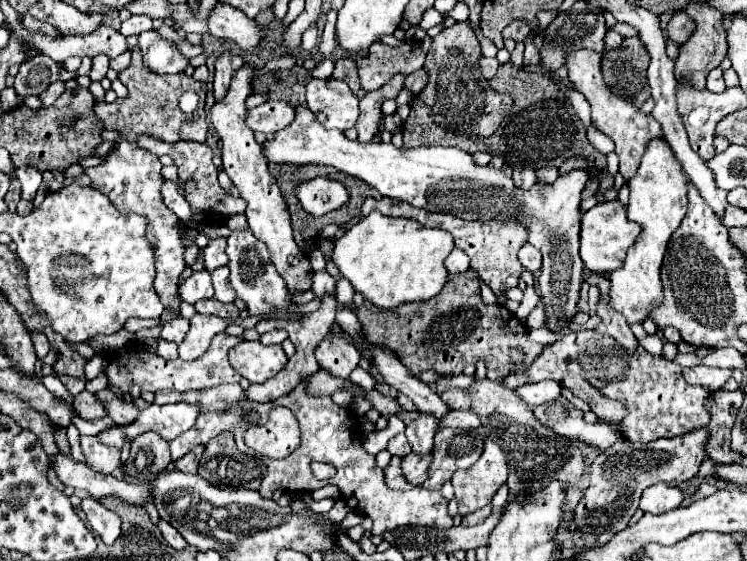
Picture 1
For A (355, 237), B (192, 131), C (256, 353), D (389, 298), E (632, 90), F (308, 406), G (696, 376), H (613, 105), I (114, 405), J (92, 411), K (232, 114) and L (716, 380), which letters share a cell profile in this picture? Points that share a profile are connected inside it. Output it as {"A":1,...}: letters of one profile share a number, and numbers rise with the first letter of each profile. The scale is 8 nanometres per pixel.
{"A":1,"B":2,"C":3,"D":1,"E":4,"F":5,"G":6,"H":7,"I":8,"J":9,"K":10,"L":6}

